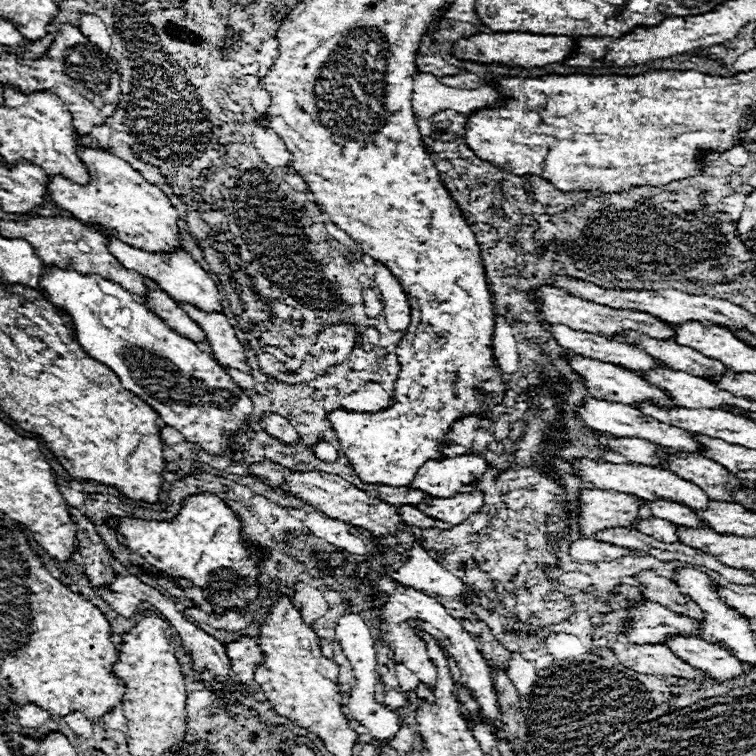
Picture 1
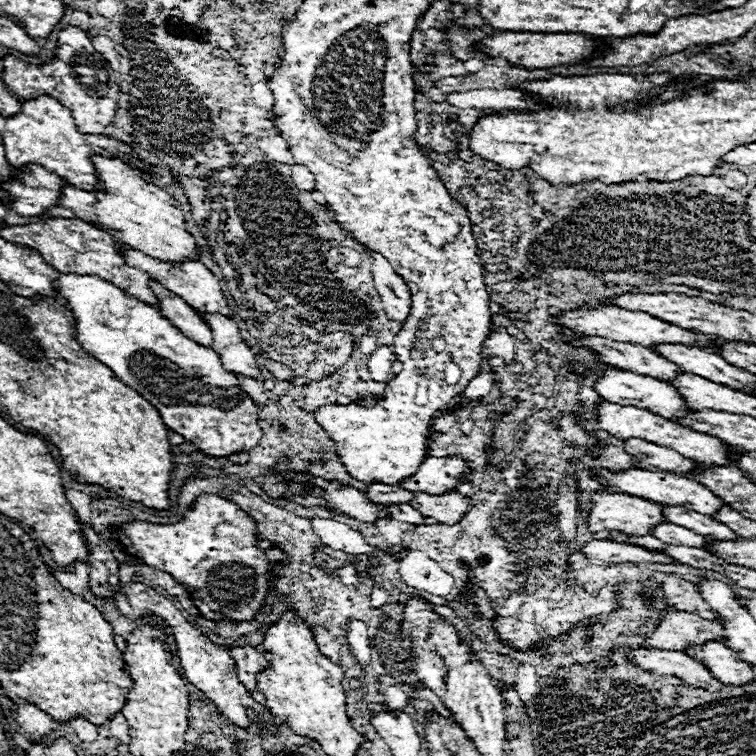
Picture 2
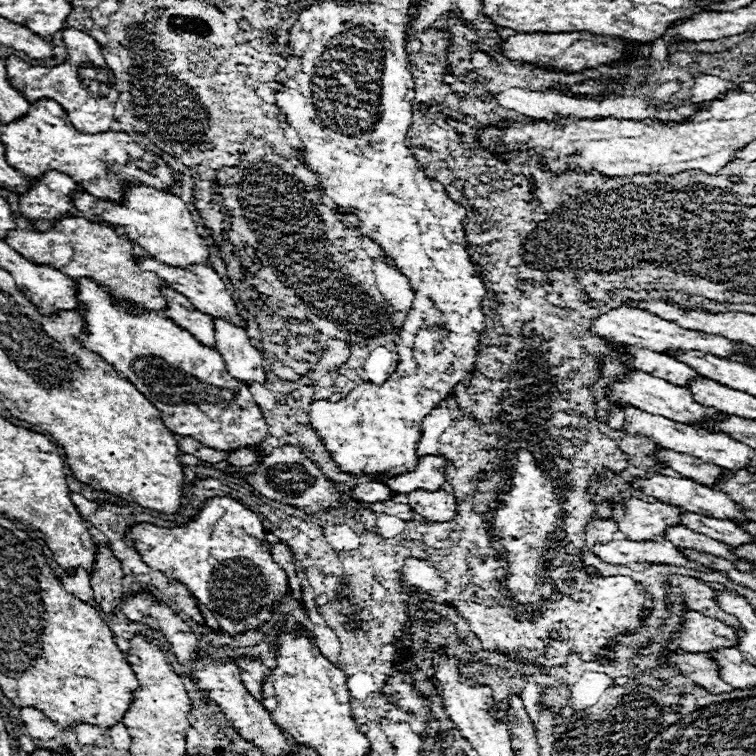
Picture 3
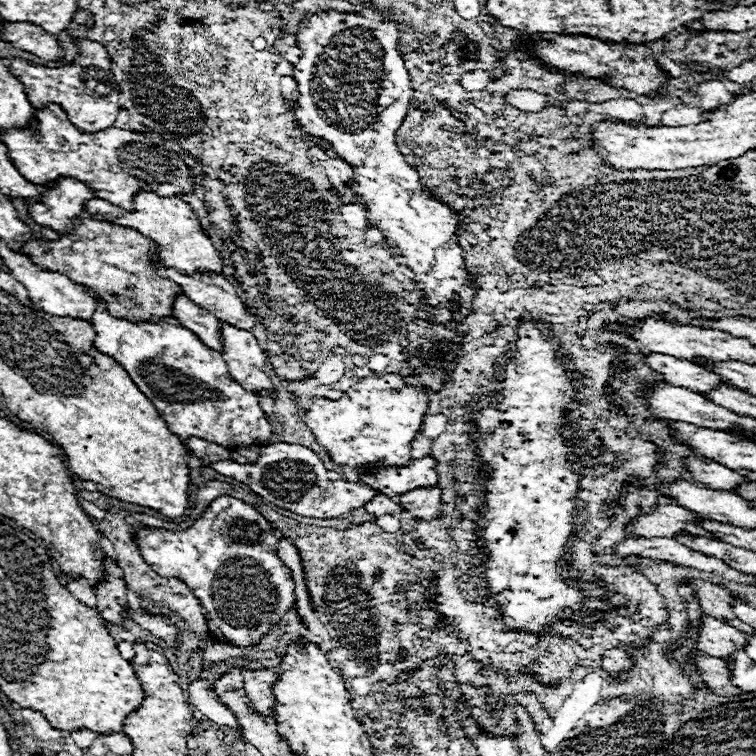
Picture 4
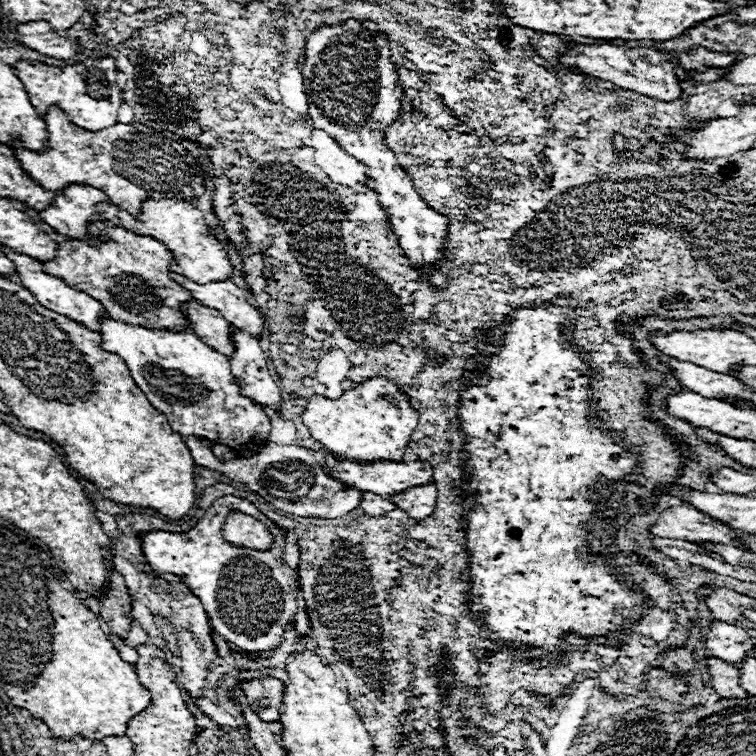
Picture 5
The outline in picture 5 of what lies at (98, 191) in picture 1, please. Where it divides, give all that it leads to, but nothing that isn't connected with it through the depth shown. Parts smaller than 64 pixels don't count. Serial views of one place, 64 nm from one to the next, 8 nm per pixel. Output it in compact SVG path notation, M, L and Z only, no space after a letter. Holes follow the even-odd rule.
M148 198L142 204L142 214L132 216L126 210L120 210L114 204L100 204L98 214L106 214L106 220L112 224L120 224L122 228L132 228L132 232L140 232L142 236L152 236L174 252L178 264L180 264L180 274L188 276L188 280L196 280L198 284L206 284L212 280L228 280L232 274L232 264L222 248L222 242L218 242L212 236L212 228L208 226L204 214L194 208L186 200L152 200Z

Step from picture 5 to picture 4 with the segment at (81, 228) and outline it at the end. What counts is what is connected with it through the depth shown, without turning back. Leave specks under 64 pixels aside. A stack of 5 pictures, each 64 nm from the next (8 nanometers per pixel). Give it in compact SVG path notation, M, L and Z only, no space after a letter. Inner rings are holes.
M62 178L54 188L42 190L42 202L28 202L32 218L56 232L68 232L76 216L84 216L84 204L88 198L96 198L96 192L78 180Z

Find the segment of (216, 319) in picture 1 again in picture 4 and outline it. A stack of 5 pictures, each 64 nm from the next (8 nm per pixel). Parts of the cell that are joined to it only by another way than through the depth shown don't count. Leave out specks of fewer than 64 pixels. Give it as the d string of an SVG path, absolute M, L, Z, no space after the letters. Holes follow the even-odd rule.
M230 324L222 326L222 340L224 340L224 358L228 360L228 370L232 378L248 388L248 392L258 394L266 390L276 398L276 390L272 386L270 376L266 374L266 354L260 350L254 334L248 330L234 328Z

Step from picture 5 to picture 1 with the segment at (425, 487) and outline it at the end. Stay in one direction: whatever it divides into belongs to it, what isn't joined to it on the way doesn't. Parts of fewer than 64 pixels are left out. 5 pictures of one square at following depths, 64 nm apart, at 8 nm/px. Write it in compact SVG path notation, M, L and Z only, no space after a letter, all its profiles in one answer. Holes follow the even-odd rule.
M474 490L460 496L450 496L448 500L436 500L434 496L428 496L428 500L424 500L424 504L416 504L416 508L420 508L420 512L426 516L456 526L482 508L482 492Z

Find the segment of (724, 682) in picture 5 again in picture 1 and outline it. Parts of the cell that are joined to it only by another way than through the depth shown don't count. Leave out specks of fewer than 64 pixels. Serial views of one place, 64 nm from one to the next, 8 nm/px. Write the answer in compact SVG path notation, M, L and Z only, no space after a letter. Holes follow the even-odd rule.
M616 642L612 648L624 666L642 674L676 676L684 680L700 680L706 676L706 672L680 660L674 652L670 652L668 646L662 646L662 644L640 646L640 644Z

